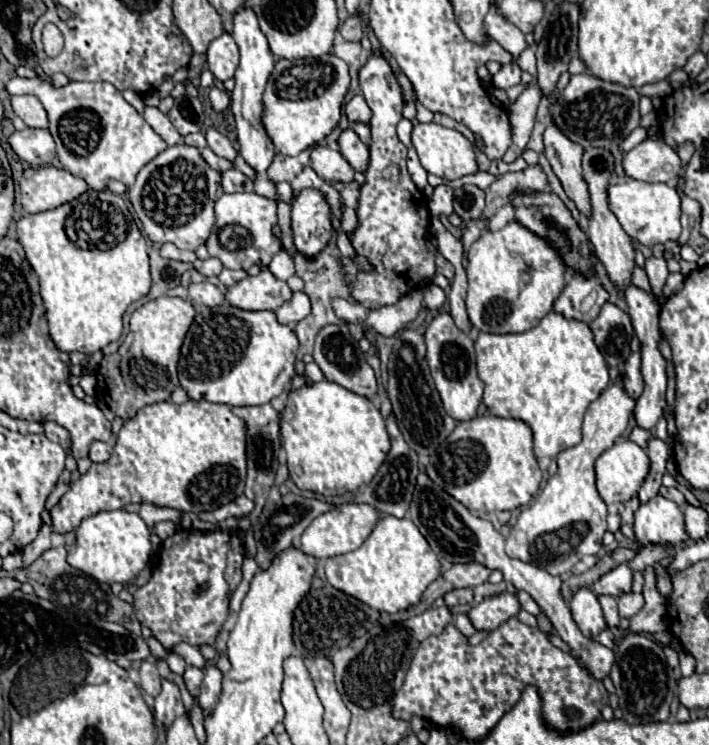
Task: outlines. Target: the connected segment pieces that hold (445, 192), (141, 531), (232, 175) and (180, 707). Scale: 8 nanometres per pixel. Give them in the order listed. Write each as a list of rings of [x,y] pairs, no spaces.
[[[444,184],[436,186],[434,188],[434,194],[430,198],[428,208],[430,208],[430,214],[432,216],[440,216],[440,214],[448,216],[448,214],[452,214],[454,212],[452,210],[452,188],[450,186],[444,186]]]
[[[126,510],[98,512],[82,520],[82,524],[74,532],[76,532],[76,540],[68,548],[68,564],[90,574],[100,582],[128,584],[148,564],[150,550],[152,550],[150,528],[138,514]]]
[[[230,168],[222,172],[222,188],[224,192],[252,192],[254,184],[246,174],[236,168]]]
[[[162,680],[162,692],[156,696],[154,704],[156,720],[160,720],[166,728],[180,716],[184,716],[184,704],[180,698],[180,690],[174,682]]]

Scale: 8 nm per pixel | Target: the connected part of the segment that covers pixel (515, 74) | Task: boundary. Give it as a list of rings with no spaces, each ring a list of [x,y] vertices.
[[[510,62],[510,64],[504,64],[496,74],[494,74],[494,86],[496,88],[510,88],[510,86],[516,86],[520,82],[520,74],[522,70],[518,68],[516,62]]]

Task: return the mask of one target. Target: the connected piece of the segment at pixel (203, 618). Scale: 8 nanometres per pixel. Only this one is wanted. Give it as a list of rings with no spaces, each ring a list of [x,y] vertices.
[[[176,530],[174,536],[162,542],[158,564],[152,572],[152,578],[146,586],[136,588],[134,592],[134,612],[142,626],[148,626],[154,638],[170,650],[178,642],[188,642],[198,648],[202,644],[212,644],[218,636],[218,630],[228,618],[228,598],[234,592],[236,584],[242,580],[242,560],[244,560],[244,540],[238,532],[200,532],[200,530]]]

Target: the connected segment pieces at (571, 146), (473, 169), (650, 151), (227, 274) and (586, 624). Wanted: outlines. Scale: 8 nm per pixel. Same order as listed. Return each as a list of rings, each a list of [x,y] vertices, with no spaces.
[[[550,124],[544,130],[544,146],[546,146],[544,156],[548,158],[554,174],[560,178],[568,198],[576,202],[578,210],[584,216],[590,216],[590,196],[588,196],[588,186],[582,178],[582,166],[580,166],[584,148],[576,146],[576,142],[564,136],[562,130],[554,124]]]
[[[430,122],[430,124],[416,124],[414,130],[412,130],[412,144],[414,144],[416,152],[418,152],[418,158],[420,158],[420,164],[424,166],[424,170],[430,172],[430,174],[440,176],[442,180],[458,180],[462,176],[478,172],[474,146],[458,130],[450,130],[450,128],[438,126],[434,122]]]
[[[646,138],[624,154],[624,172],[634,180],[674,184],[682,172],[682,162],[672,146]]]
[[[224,268],[222,274],[218,276],[218,280],[220,280],[220,284],[224,284],[226,288],[230,288],[230,286],[236,286],[244,276],[246,276],[244,270],[228,270],[228,268]]]
[[[580,588],[568,606],[570,606],[574,622],[578,624],[584,636],[596,638],[606,628],[606,622],[600,610],[600,602],[590,588]]]

